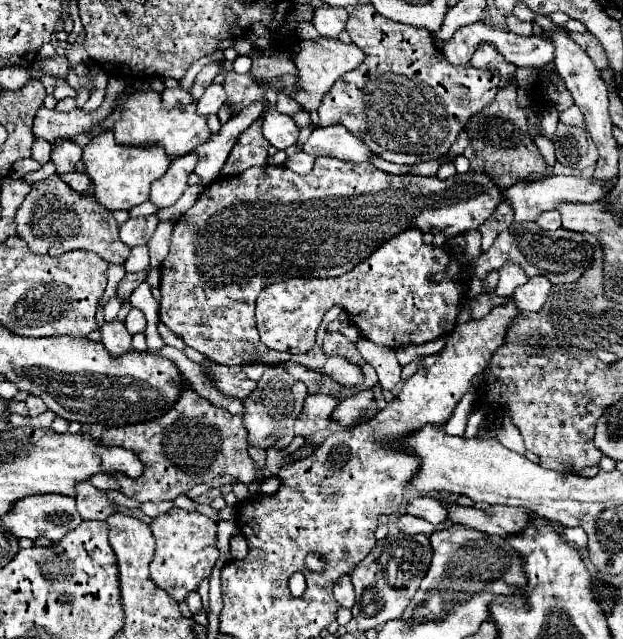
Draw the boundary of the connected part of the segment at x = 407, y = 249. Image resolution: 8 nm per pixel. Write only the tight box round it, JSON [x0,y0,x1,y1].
[256,230,468,354]

